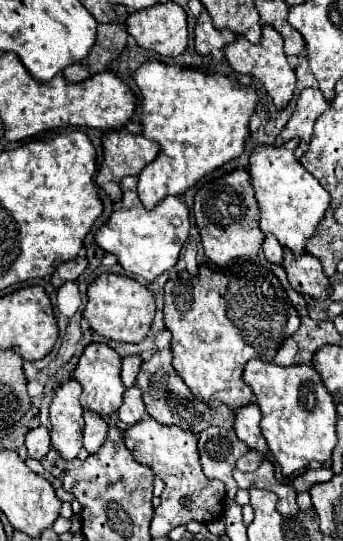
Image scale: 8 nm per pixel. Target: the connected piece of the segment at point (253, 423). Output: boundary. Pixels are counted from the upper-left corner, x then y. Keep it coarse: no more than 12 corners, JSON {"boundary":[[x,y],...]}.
{"boundary":[[252,402],[236,412],[238,438],[274,464],[275,476],[286,478],[272,458],[260,430],[260,408]]}

